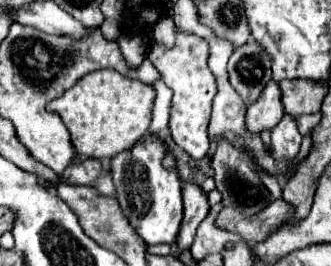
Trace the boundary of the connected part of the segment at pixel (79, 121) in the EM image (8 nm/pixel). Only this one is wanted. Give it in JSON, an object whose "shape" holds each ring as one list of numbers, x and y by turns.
{"shape":[[98,70,86,74,76,86,52,100,48,110,62,118,78,154,110,160,114,154,132,148,146,134,152,120,154,96,154,88,140,80,132,80,116,70]]}

